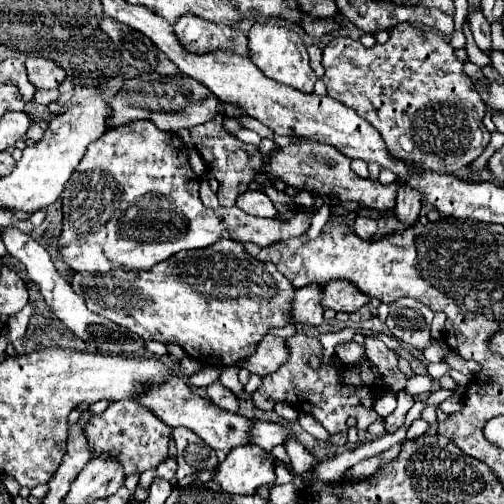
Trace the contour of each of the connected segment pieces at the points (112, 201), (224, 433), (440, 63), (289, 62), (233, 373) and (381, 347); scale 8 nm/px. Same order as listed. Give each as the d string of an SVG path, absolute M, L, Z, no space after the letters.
M136 120L136 122L128 122L124 126L118 126L118 128L112 128L108 130L100 140L92 142L82 158L82 162L78 164L76 172L72 174L72 178L68 180L64 192L62 192L62 210L64 210L64 232L58 240L60 244L60 254L64 258L64 262L74 270L74 272L92 272L92 274L106 274L110 270L150 270L154 264L158 262L164 262L168 260L170 256L174 256L176 252L182 252L182 250L196 250L196 248L206 248L206 246L212 246L214 242L218 242L220 238L228 238L228 240L234 240L234 242L240 242L240 244L256 244L256 246L270 246L270 244L276 244L276 242L282 242L282 240L288 240L292 236L300 236L300 234L306 234L306 230L310 228L312 224L312 216L322 208L322 200L320 198L314 198L314 204L308 212L298 212L294 214L292 218L288 220L280 220L280 218L258 218L258 216L250 216L250 214L244 214L240 208L232 206L232 208L216 208L216 210L210 210L202 204L200 196L198 196L198 188L200 188L200 176L192 172L192 168L188 166L188 150L184 146L182 140L178 140L180 136L174 134L174 132L162 132L158 130L152 122L148 120Z
M172 376L168 378L168 382L164 382L162 386L152 386L148 390L144 390L140 394L140 398L136 398L142 406L150 408L162 422L166 422L168 426L184 426L192 432L196 432L210 448L214 450L224 450L226 454L236 448L236 446L248 446L252 442L252 424L254 420L244 418L240 414L232 414L232 412L224 412L218 406L214 406L210 400L198 396L192 392L192 388L186 382L180 382L180 378Z
M400 24L390 30L386 44L376 44L372 48L364 48L358 40L348 36L338 36L324 48L322 64L326 68L324 84L328 96L354 108L364 120L368 120L384 138L384 144L390 150L388 154L396 160L442 174L454 174L472 164L490 142L490 132L482 122L486 106L480 102L480 94L476 94L472 80L466 76L464 64L456 60L454 48L432 30L426 32L412 24Z
M256 22L248 34L248 46L250 46L250 52L248 52L248 58L262 70L264 76L280 82L280 84L286 84L286 86L292 86L300 92L306 92L306 94L312 94L314 92L314 82L316 82L316 76L308 64L308 52L306 52L306 46L304 42L300 40L300 36L284 26L278 26L276 22Z
M228 366L222 370L222 376L220 376L220 384L226 386L230 392L234 392L236 396L242 396L244 394L244 386L240 384L238 380L238 366Z
M366 338L364 348L366 348L368 360L372 360L372 366L376 366L380 374L384 374L384 382L388 382L388 390L400 392L406 386L406 376L398 366L396 354L376 338Z

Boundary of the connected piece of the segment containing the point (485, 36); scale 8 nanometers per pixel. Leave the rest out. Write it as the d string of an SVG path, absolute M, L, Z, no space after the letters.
M476 10L476 12L472 12L468 18L470 18L470 30L472 30L472 36L474 36L476 46L478 46L484 54L490 54L490 50L492 50L490 26L488 26L484 14L482 14L480 10Z

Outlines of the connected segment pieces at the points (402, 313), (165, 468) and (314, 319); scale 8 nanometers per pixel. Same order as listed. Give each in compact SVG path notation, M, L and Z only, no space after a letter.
M400 298L394 304L390 304L386 326L394 338L422 352L432 342L432 336L430 336L432 318L434 318L434 312L424 304L420 304L418 300Z
M176 456L166 458L166 460L156 468L156 472L158 472L158 476L172 480L172 478L174 478L174 474L176 474Z
M304 286L296 290L296 300L292 306L292 320L296 324L321 326L324 322L324 308L320 306L324 286Z

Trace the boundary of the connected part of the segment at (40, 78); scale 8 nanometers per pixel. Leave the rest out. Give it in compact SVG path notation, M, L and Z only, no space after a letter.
M28 58L26 60L26 70L28 70L28 78L36 88L58 88L62 84L62 80L66 78L64 68L60 68L56 62L48 60L48 58Z

